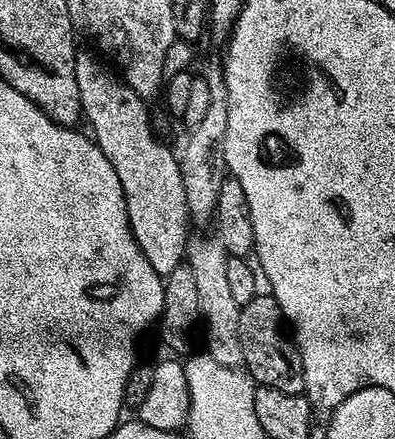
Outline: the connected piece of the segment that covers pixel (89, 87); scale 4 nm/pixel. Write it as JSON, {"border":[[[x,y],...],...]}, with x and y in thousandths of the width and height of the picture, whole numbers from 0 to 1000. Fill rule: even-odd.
{"border":[[[215,118],[197,121],[190,137],[205,255],[213,276],[225,276],[223,294],[246,335],[261,355],[271,355],[271,364],[281,364],[291,401],[301,401],[301,419],[311,419],[337,542],[362,583],[372,583],[372,601],[382,601],[397,624],[415,629],[471,595],[484,540],[484,499],[473,446],[463,437],[458,371],[451,353],[441,344],[435,351],[397,317],[377,280],[370,226],[352,221],[294,166],[276,169],[278,153],[256,141],[243,141]]]}

